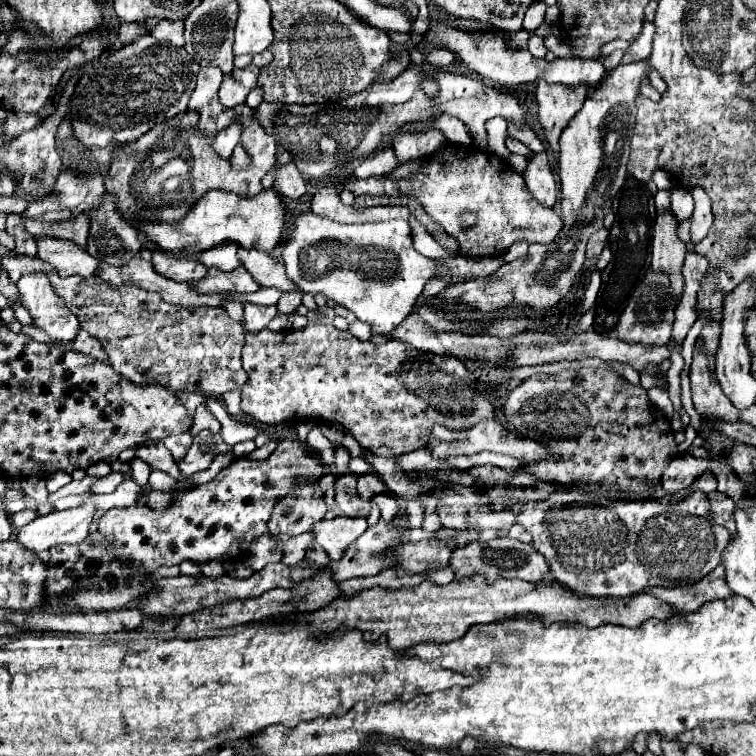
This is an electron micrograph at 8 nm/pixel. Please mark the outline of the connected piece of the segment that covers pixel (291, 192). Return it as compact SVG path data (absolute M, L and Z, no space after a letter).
M289 163L289 165L279 167L273 189L289 199L299 199L305 195L305 179L299 173L299 169L293 163Z

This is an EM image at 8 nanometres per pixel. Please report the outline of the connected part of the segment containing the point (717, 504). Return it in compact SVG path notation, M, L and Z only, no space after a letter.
M719 491L709 493L707 499L711 501L711 507L709 507L711 517L713 517L719 525L727 527L729 533L733 535L733 533L735 533L735 519L733 519L735 503L733 503L733 499L729 499L727 495L723 495L723 493L719 493Z

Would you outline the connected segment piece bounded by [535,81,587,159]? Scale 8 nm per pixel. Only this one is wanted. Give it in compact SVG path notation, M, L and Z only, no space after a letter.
M539 81L537 85L537 105L539 105L539 123L543 127L545 139L551 145L555 159L559 157L559 137L563 129L569 125L569 121L577 115L577 111L583 107L583 101L587 97L587 87L569 89L563 85L549 85L545 81Z

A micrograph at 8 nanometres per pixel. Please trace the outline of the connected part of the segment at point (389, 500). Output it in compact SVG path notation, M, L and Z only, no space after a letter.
M377 495L373 501L377 503L377 507L379 507L379 511L381 511L381 519L383 519L385 523L393 521L397 515L403 515L399 503L397 503L393 497L389 497L389 495Z

